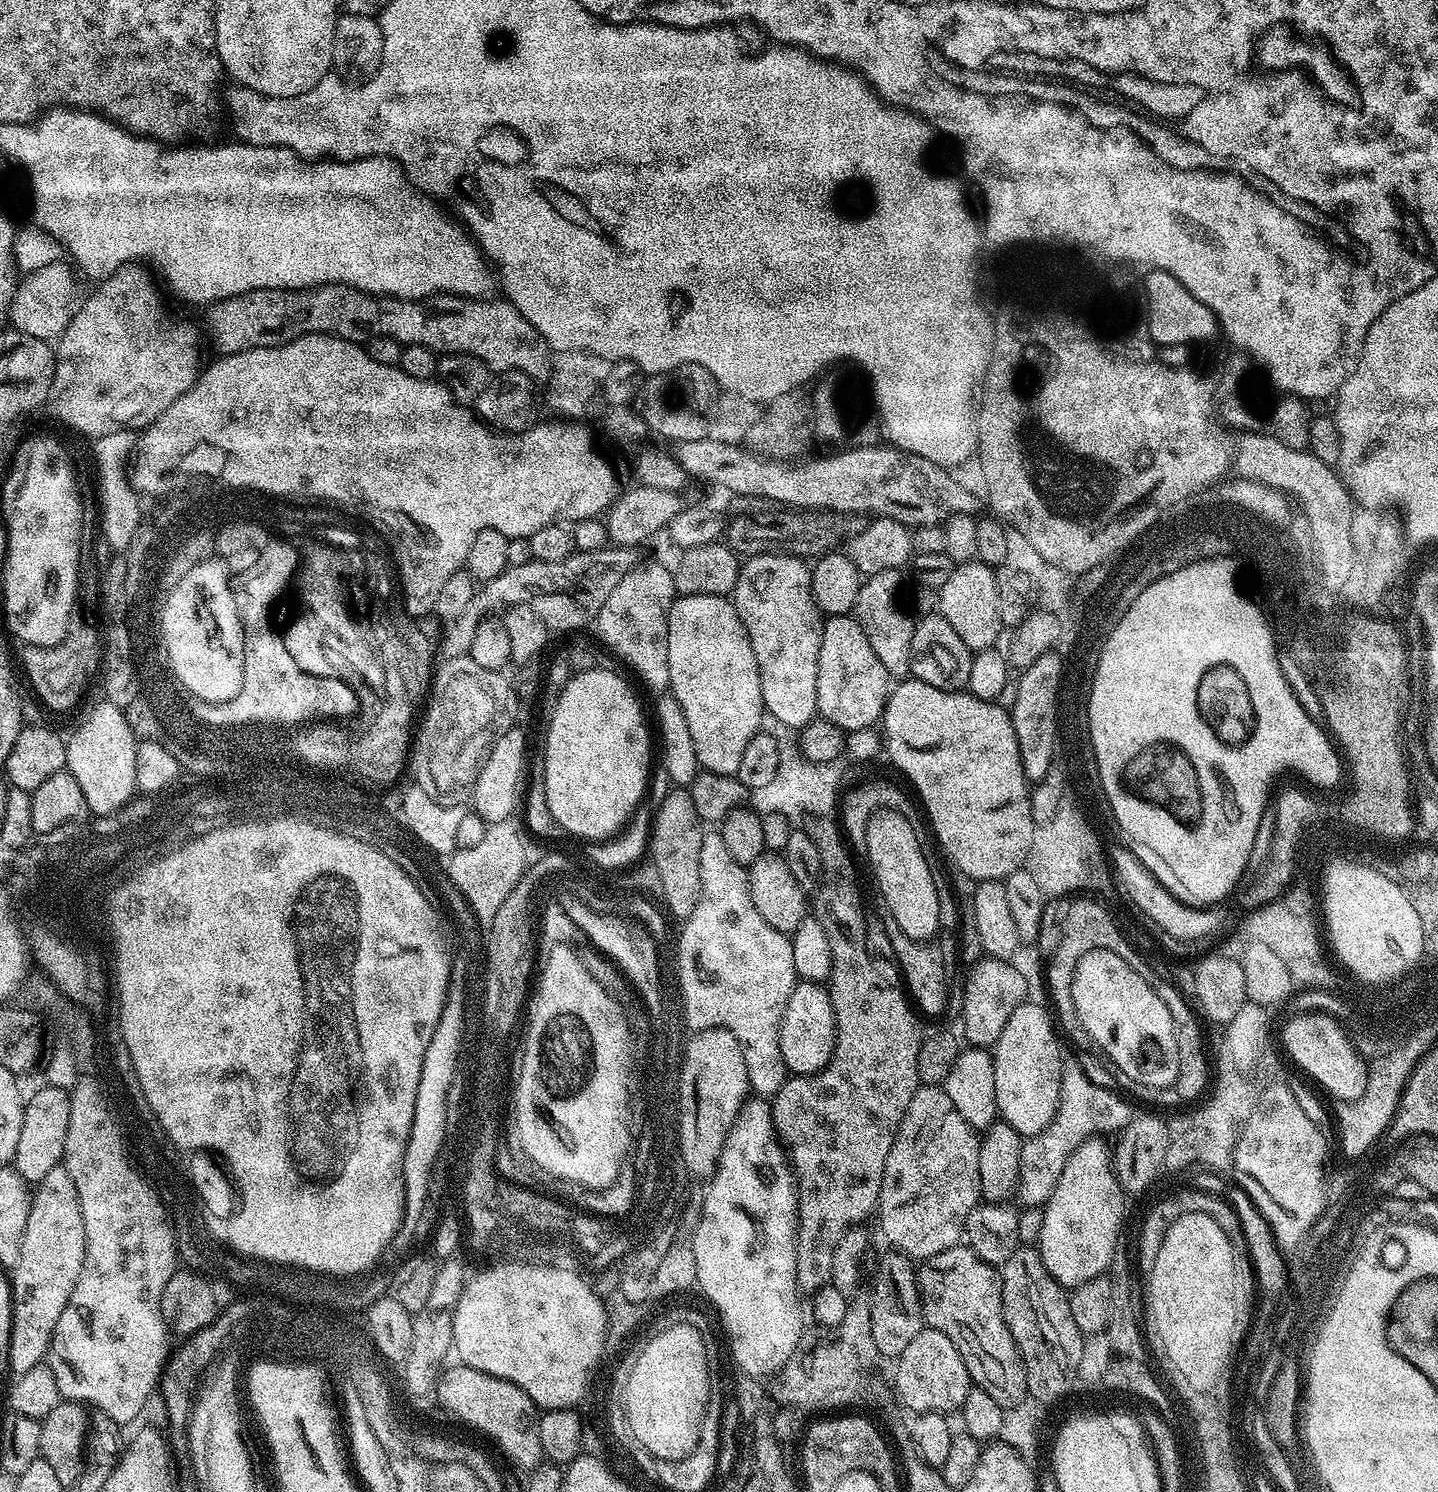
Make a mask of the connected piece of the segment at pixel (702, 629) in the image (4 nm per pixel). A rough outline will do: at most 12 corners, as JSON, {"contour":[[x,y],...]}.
{"contour":[[677,595],[670,695],[701,769],[735,776],[765,712],[728,596]]}

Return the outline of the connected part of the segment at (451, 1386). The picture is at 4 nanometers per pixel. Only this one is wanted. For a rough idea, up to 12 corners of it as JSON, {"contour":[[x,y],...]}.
{"contour":[[482,1370],[449,1372],[447,1408],[487,1429],[513,1465],[545,1455],[538,1409],[518,1386]]}

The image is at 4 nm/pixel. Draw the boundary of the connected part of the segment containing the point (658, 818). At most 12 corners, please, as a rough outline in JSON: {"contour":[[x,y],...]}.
{"contour":[[688,788],[654,808],[655,865],[665,906],[698,906],[705,829]]}

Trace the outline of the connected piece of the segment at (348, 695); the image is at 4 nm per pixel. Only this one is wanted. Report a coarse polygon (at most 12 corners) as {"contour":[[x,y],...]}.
{"contour":[[243,652],[242,718],[344,720],[360,700],[345,679],[252,672]]}

